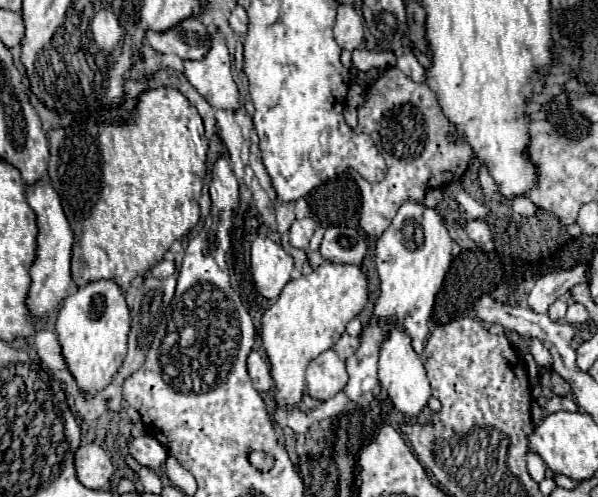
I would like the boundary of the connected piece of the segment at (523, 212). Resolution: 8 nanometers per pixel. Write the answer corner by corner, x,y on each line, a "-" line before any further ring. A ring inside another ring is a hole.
516,198
514,200
514,204
512,204
512,212
514,214
520,214
520,216
532,216
534,212
538,210
538,206
534,206
530,200
526,200
526,198

